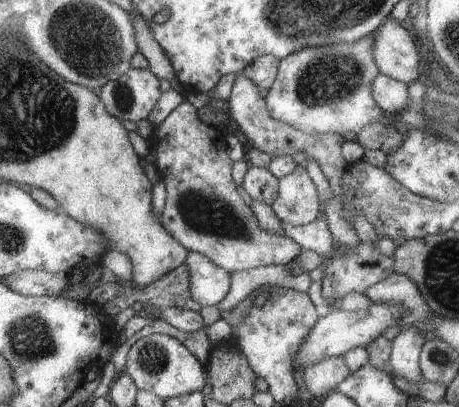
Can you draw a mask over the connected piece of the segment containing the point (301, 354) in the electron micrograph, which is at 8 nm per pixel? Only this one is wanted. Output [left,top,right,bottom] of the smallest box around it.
[295,303,401,368]

